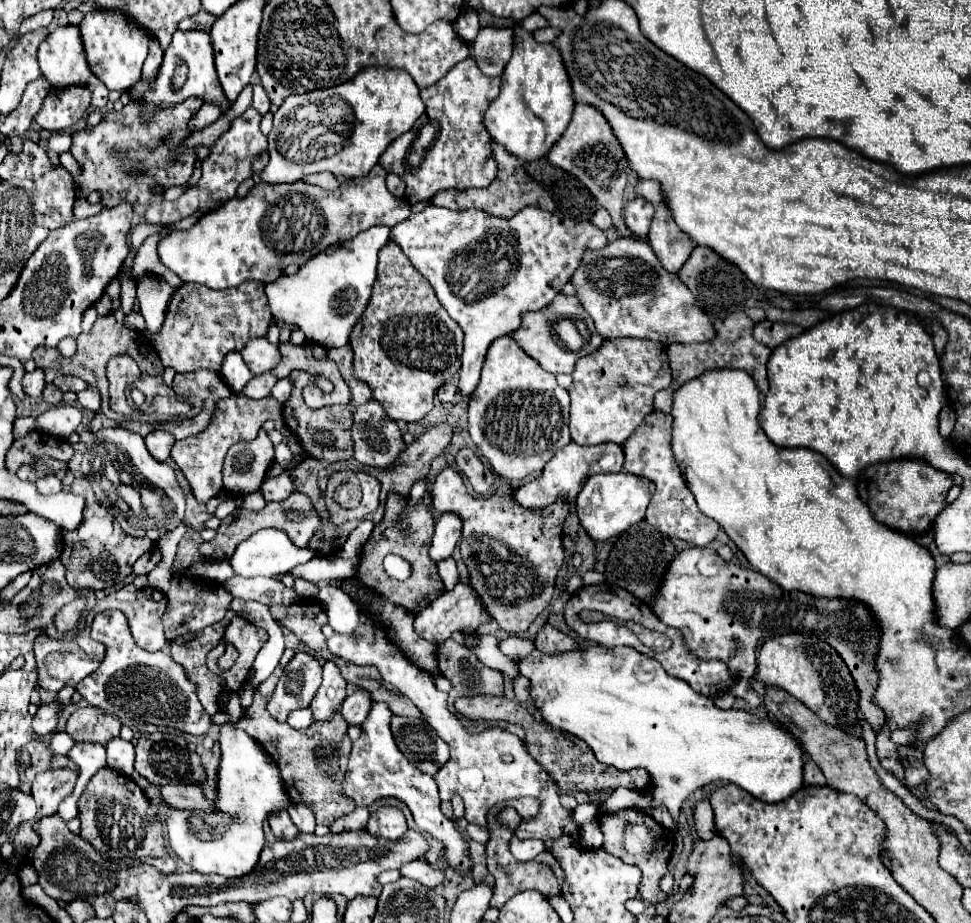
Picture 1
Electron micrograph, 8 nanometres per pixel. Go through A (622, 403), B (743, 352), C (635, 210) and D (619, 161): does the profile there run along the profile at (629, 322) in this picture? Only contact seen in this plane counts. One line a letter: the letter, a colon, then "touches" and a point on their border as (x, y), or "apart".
A: touches (638, 337)
B: touches (696, 342)
C: touches (639, 237)
D: touches (625, 235)

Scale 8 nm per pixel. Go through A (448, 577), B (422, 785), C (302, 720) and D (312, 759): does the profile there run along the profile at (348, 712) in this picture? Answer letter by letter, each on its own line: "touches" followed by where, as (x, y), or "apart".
A: apart
B: touches (367, 713)
C: apart
D: touches (344, 719)

